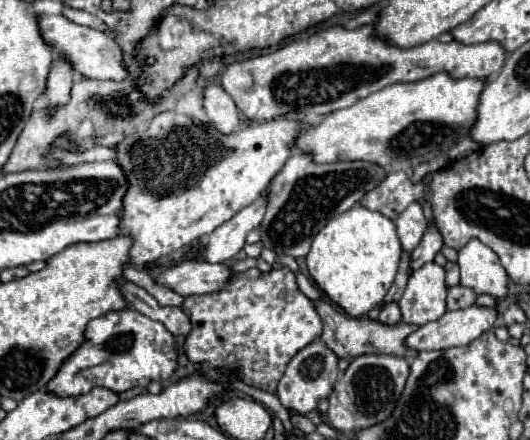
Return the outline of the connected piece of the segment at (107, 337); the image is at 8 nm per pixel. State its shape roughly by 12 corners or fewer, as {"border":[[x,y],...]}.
{"border":[[134,308],[88,322],[46,392],[168,380],[174,338]]}

